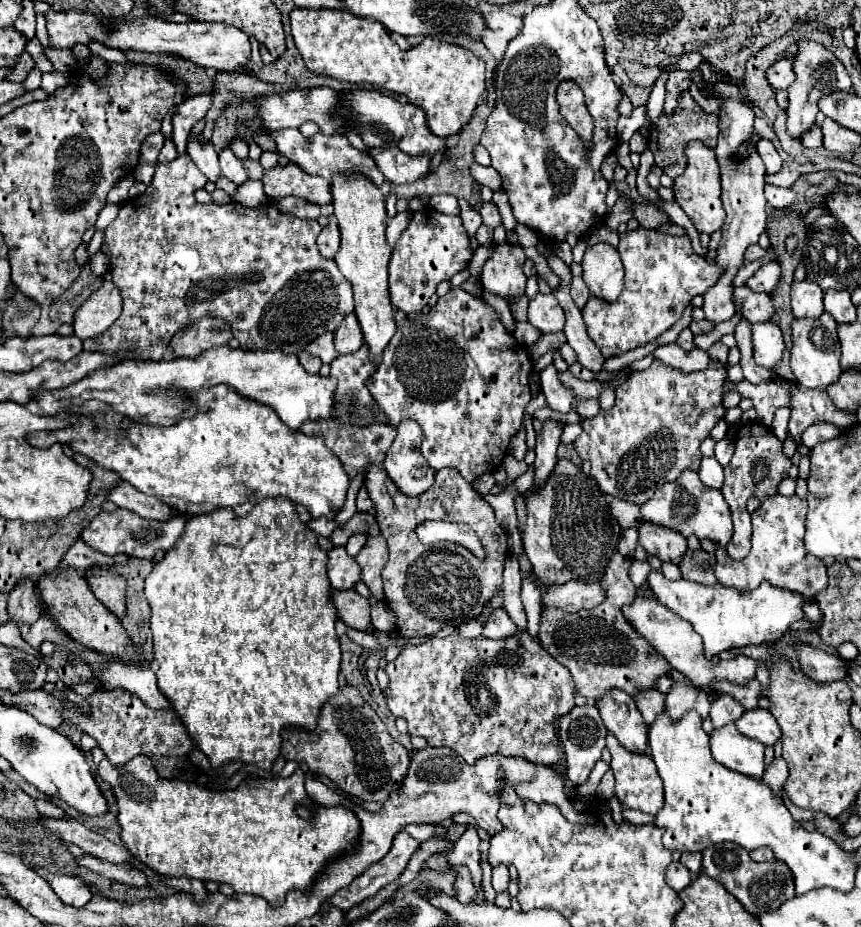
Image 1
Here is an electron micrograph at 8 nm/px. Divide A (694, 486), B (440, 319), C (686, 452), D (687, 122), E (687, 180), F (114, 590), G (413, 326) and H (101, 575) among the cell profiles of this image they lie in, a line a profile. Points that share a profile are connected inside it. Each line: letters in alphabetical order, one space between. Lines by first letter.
A
B G
C
D
E
F H

